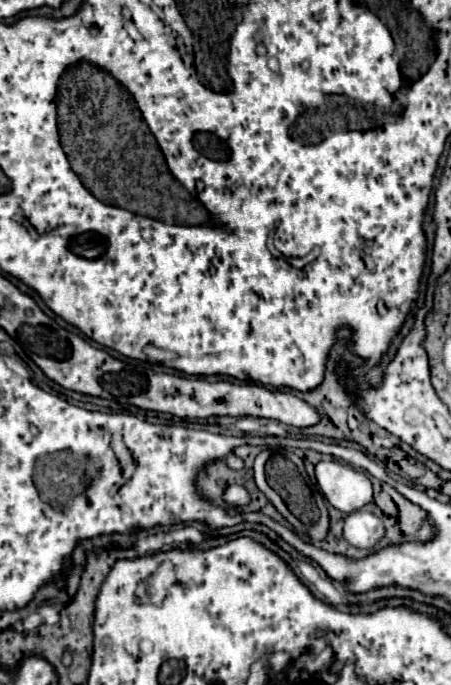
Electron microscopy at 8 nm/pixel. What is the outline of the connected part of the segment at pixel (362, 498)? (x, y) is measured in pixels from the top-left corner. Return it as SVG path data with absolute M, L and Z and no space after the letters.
M321 461L315 467L315 477L325 499L343 513L351 513L353 507L365 507L373 499L373 485L369 477L351 469L351 465Z

